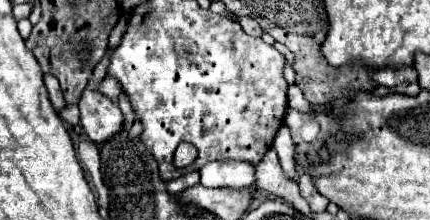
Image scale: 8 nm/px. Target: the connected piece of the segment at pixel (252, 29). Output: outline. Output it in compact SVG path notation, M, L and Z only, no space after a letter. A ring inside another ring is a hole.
M235 16L234 21L238 21L238 23L241 25L243 30L253 37L261 37L264 33L263 29L261 29L261 26L259 23L253 19L252 17L245 16L245 17L237 17Z

